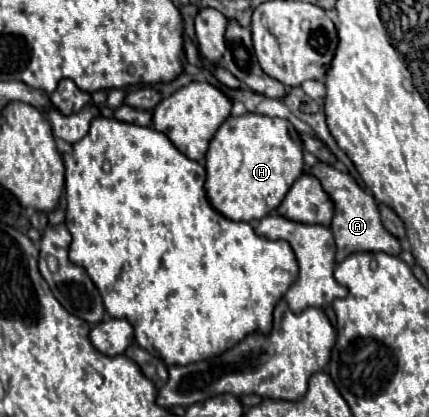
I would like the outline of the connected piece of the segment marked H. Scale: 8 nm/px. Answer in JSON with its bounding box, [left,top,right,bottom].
[205,113,303,221]

